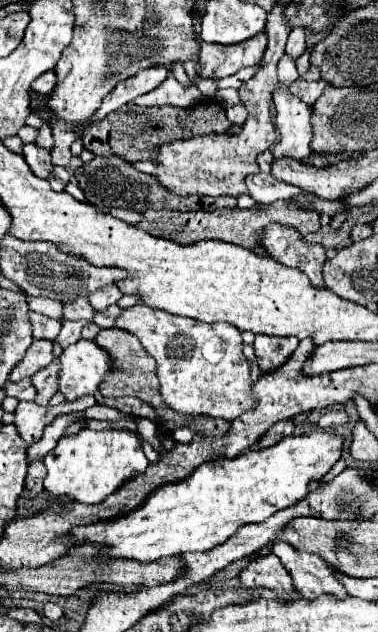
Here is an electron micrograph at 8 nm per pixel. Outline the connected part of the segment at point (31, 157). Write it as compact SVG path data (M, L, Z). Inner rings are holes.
M31 143L31 145L25 145L25 147L23 147L23 157L25 157L27 165L31 167L31 171L33 171L37 177L41 177L41 179L47 179L47 177L49 177L51 169L53 169L49 151L39 149L39 147L35 147L35 145Z

